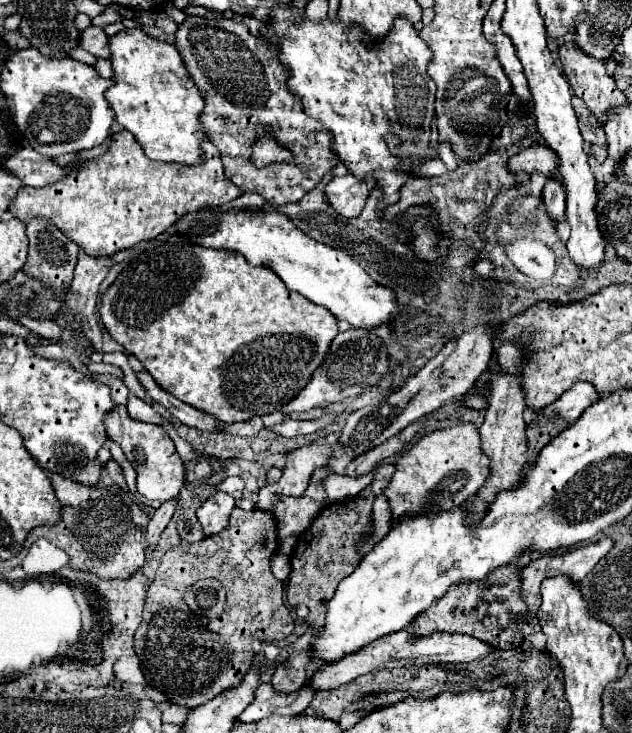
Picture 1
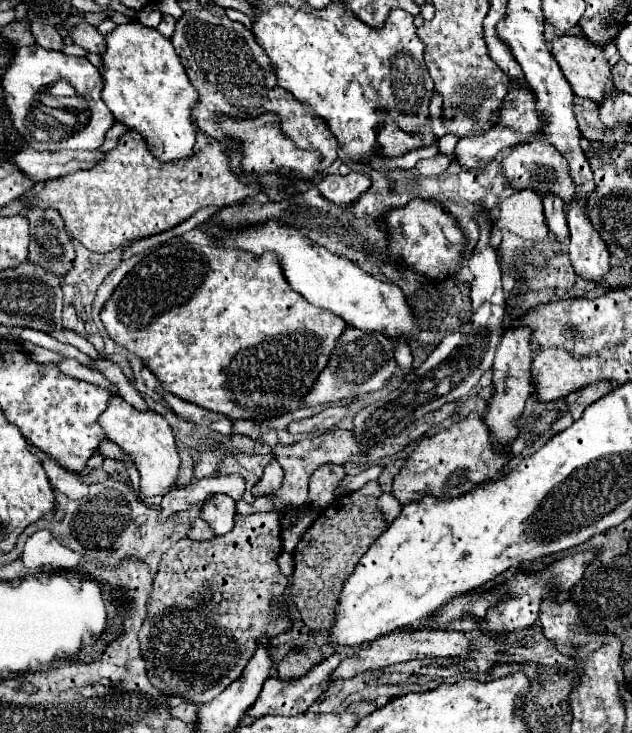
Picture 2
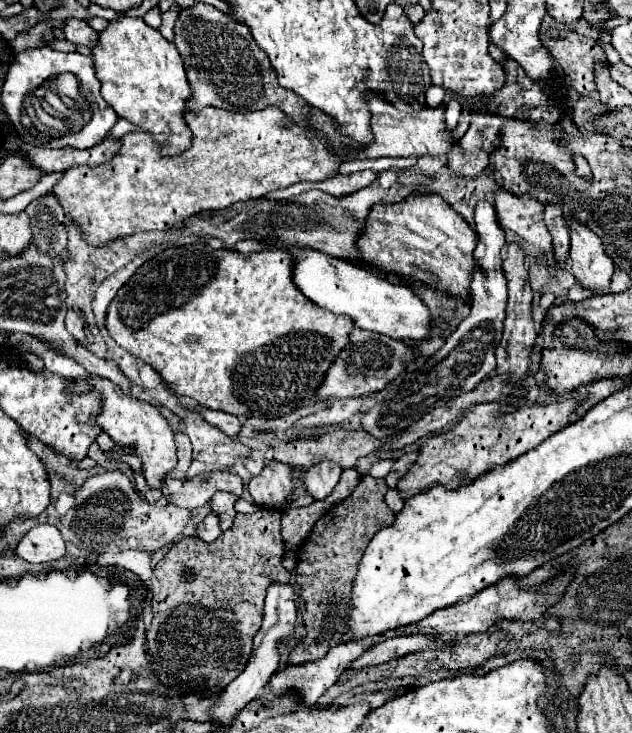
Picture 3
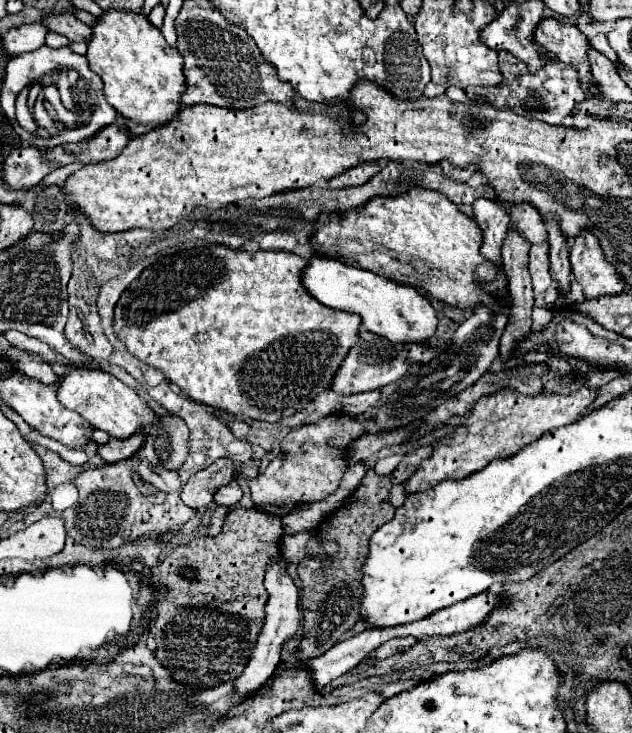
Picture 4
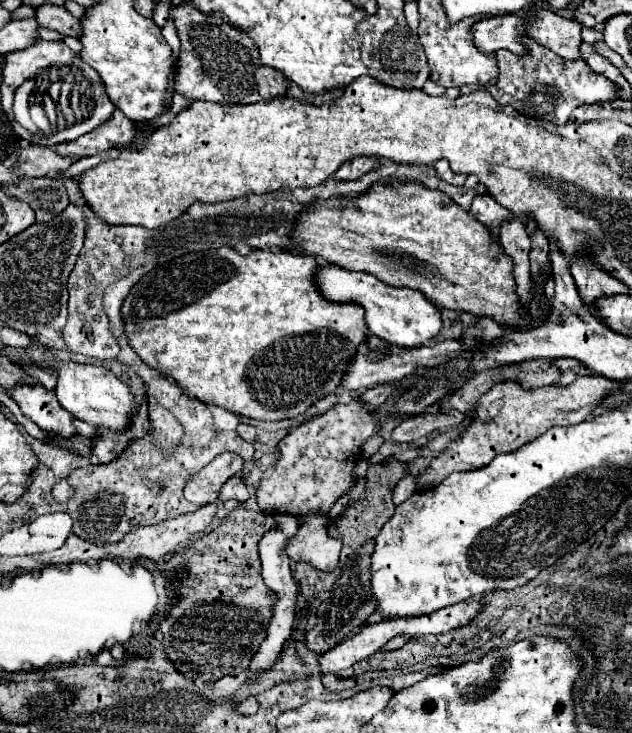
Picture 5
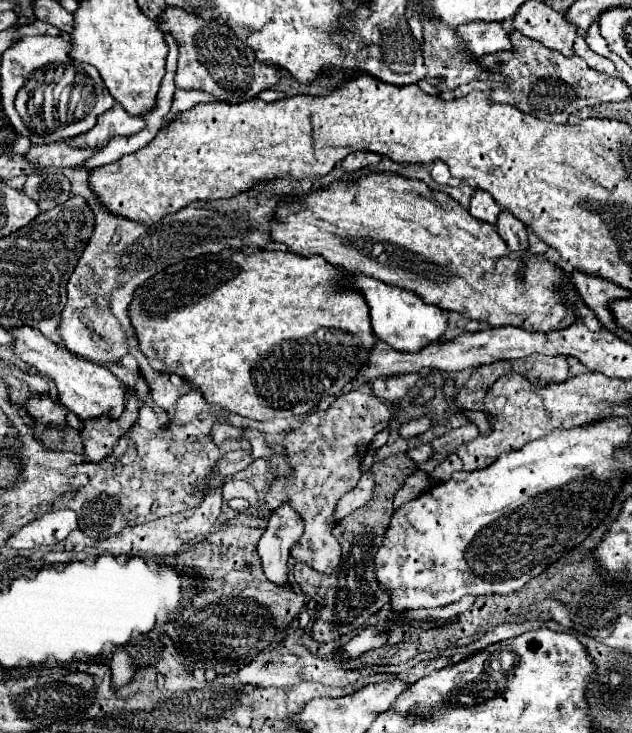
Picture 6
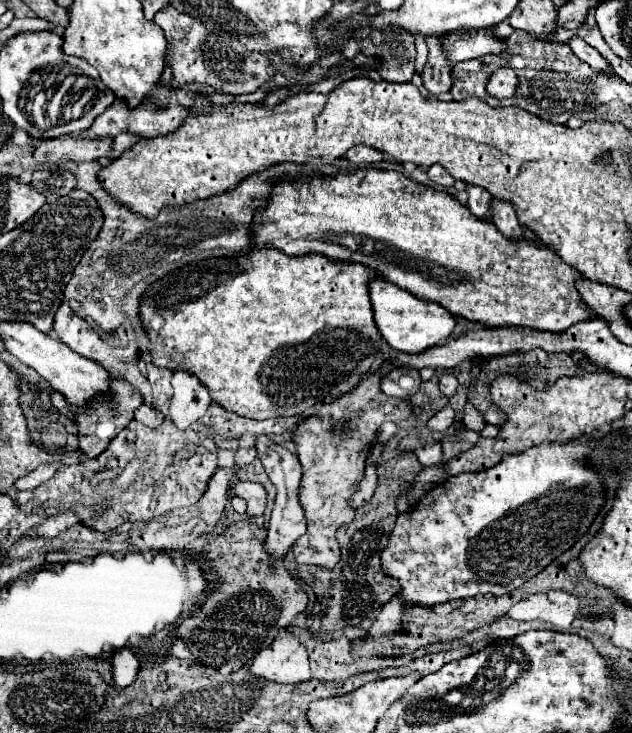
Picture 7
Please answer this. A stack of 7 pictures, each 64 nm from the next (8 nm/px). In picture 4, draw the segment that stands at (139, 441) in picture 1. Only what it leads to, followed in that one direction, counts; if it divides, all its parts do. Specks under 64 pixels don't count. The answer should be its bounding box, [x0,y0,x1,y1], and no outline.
[58,366,166,456]

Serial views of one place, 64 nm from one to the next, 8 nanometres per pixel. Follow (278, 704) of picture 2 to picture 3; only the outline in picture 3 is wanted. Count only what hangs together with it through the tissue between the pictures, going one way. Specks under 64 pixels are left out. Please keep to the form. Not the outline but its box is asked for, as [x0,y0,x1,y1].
[270,634,392,706]

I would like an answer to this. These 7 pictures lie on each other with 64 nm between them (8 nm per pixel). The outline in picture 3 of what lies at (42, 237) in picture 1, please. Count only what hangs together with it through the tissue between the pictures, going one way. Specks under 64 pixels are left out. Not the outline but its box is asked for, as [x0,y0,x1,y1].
[24,194,66,260]

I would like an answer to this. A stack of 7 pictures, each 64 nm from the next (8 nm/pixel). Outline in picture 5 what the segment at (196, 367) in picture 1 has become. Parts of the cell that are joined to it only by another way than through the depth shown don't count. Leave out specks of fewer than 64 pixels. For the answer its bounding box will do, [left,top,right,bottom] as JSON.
[122,246,368,420]

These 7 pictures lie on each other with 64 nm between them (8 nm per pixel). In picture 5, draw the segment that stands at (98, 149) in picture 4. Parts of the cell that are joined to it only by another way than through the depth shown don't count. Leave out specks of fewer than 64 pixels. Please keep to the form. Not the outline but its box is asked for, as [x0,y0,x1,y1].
[54,110,136,158]

